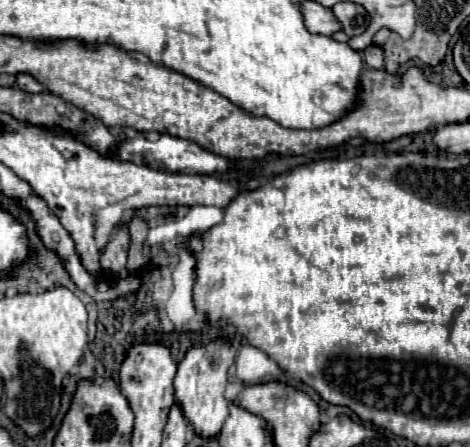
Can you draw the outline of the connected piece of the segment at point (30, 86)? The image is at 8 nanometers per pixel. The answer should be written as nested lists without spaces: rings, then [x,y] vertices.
[[[20,73],[16,77],[16,85],[28,93],[42,93],[44,91],[44,85],[40,85],[32,75],[26,75],[26,73]]]

